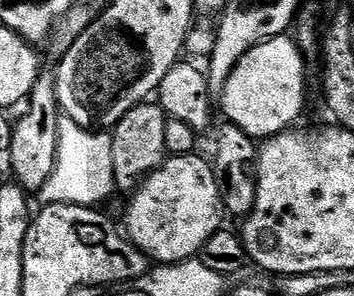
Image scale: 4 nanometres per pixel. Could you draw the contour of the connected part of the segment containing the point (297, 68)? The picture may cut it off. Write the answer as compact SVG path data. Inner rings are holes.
M278 35L245 53L229 73L221 92L226 122L239 126L255 141L270 139L272 135L294 128L303 111L303 97L307 93L307 75L303 72L305 56L294 38Z

